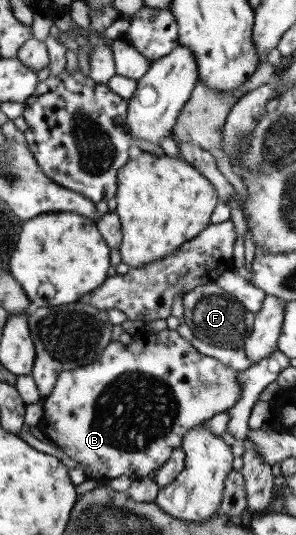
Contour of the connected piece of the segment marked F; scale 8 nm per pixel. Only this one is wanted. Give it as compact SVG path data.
M215 283L197 286L185 294L183 306L184 322L190 326L193 336L209 346L239 350L245 346L246 338L253 332L256 313L247 310L238 298L225 292Z

